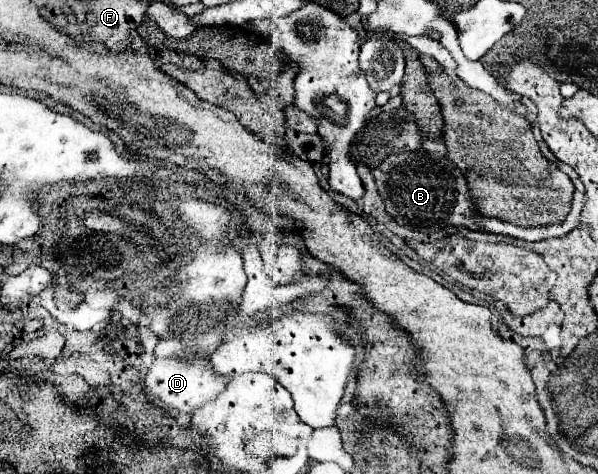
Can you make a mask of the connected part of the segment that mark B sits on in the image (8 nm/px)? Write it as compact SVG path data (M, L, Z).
M412 151L412 153L398 153L390 155L372 171L378 191L386 203L388 215L394 217L398 225L412 227L422 233L440 231L446 227L468 227L472 231L482 233L496 233L504 237L514 237L522 241L542 241L550 237L558 237L570 231L570 225L548 225L548 227L532 227L524 229L518 225L502 223L500 219L488 219L476 213L472 199L466 189L466 179L458 175L458 169L452 167L452 163L446 157L440 157L436 153L426 151Z

